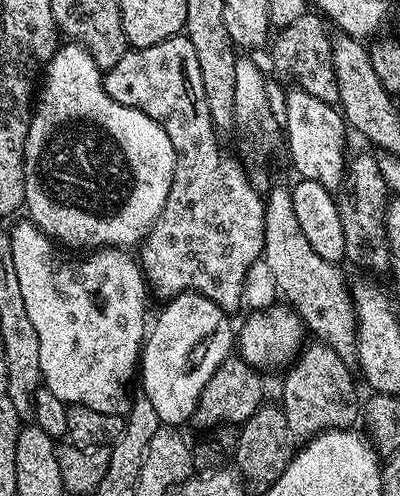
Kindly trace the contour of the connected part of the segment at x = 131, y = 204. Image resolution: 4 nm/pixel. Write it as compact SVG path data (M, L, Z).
M71 41L65 42L65 44L65 47L64 44L57 46L54 57L43 72L42 86L39 88L38 98L35 100L32 109L32 120L26 133L26 145L24 146L24 207L26 212L28 211L27 218L36 223L40 231L46 232L49 239L65 248L135 248L143 243L148 231L156 224L156 219L166 205L166 197L170 193L170 185L176 168L176 150L174 145L170 145L170 137L166 137L166 129L162 129L162 125L158 121L154 121L150 117L146 117L146 113L142 113L130 105L122 105L118 101L114 101L114 97L110 97L110 93L104 87L104 76L100 67L94 65L94 57L90 57L90 53L86 53L84 47Z

